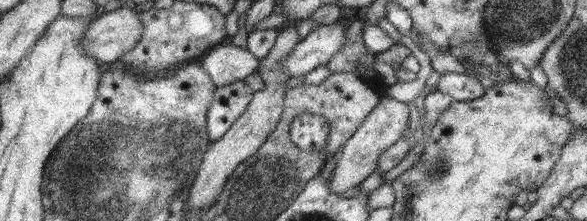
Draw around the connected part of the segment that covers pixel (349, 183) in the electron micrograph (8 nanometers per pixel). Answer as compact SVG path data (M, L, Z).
M387 94L379 99L379 102L370 110L370 113L363 119L358 129L342 144L342 151L336 159L335 167L332 171L329 190L335 194L341 194L349 187L354 187L364 181L370 173L375 170L377 161L398 138L402 131L406 129L408 120L408 106L406 103L398 102Z

